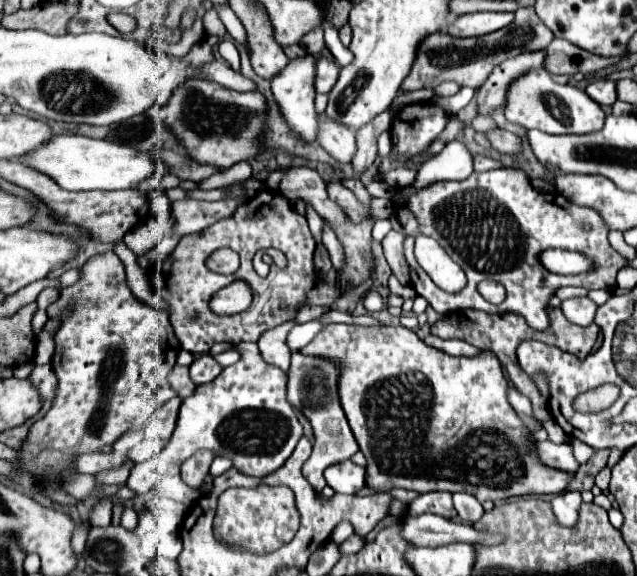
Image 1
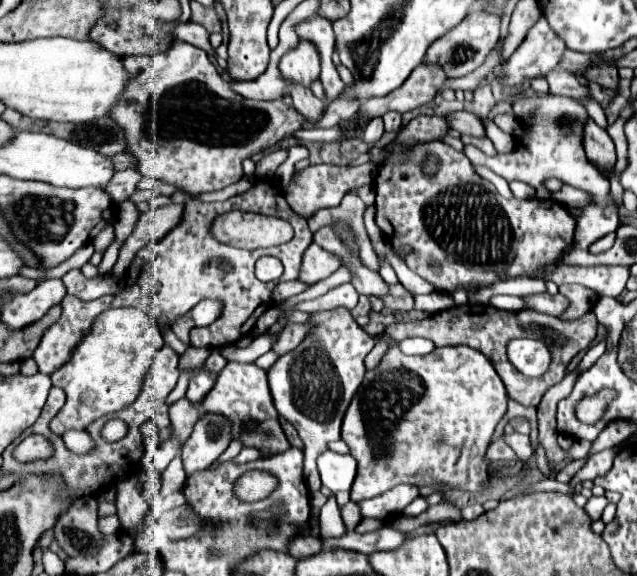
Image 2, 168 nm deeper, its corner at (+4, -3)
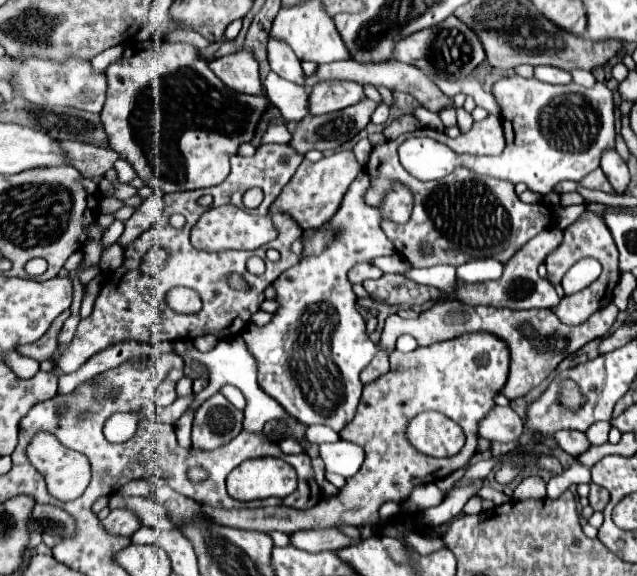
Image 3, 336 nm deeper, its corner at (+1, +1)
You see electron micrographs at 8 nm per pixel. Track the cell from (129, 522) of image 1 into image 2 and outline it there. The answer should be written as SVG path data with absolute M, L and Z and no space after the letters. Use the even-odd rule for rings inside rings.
M105 516L105 518L99 518L99 530L103 534L113 534L119 530L119 518L117 516Z

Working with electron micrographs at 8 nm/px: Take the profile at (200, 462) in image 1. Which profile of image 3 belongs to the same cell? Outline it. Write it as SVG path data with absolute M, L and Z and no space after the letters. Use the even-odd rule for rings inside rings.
M220 392L210 396L194 414L192 448L214 450L228 444L242 430L244 414Z

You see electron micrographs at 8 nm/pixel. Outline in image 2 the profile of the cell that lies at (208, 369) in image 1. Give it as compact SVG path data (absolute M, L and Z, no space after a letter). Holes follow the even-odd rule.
M197 374L191 382L189 382L189 390L187 390L187 398L195 404L199 404L207 392L213 388L213 378L207 374Z

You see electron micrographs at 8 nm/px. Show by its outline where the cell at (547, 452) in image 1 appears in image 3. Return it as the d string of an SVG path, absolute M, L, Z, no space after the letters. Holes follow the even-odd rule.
M496 406L486 420L480 424L480 436L486 440L496 440L502 444L518 442L522 436L522 420L512 412L512 408Z

